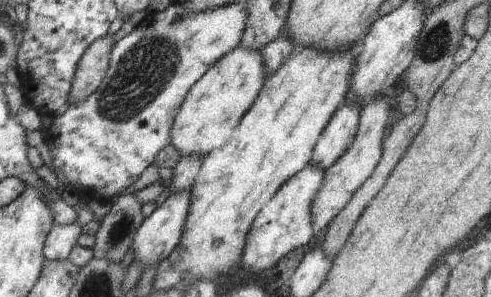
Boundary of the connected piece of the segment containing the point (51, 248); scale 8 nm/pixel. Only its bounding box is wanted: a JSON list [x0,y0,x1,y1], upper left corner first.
[43,222,82,261]

